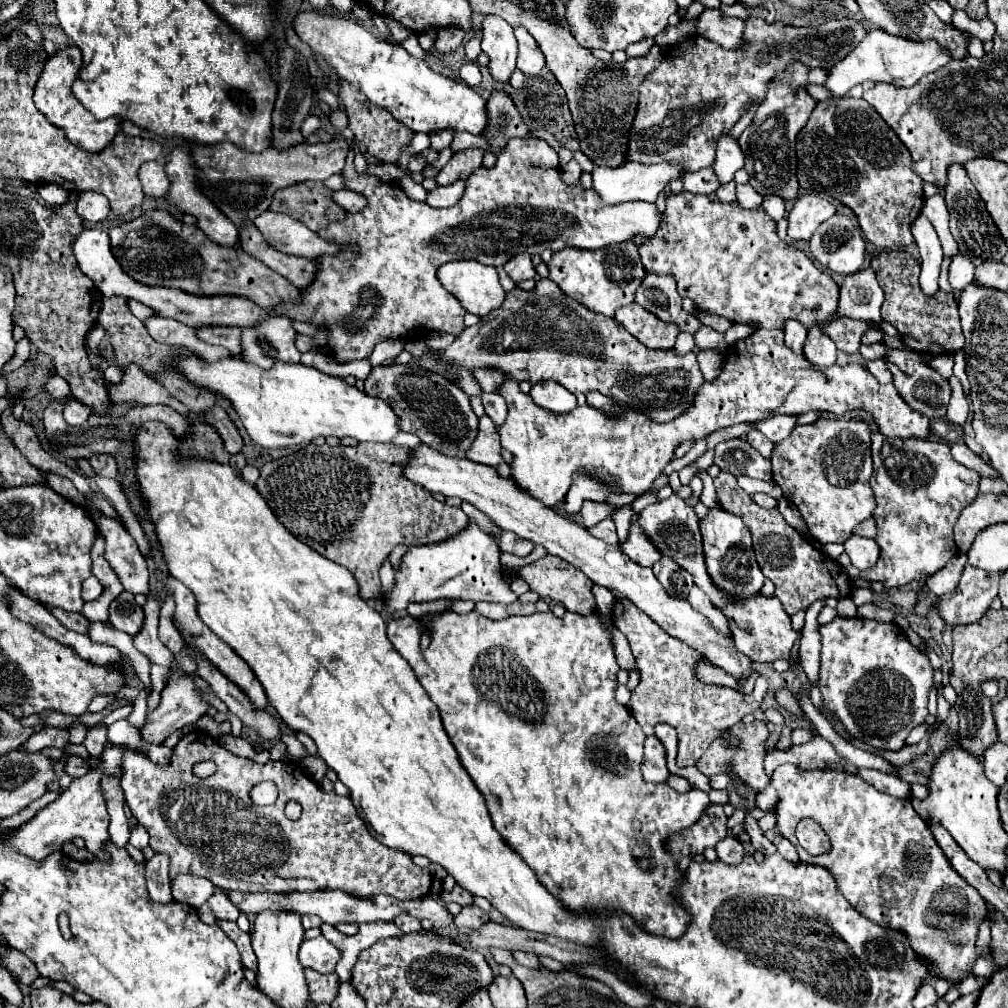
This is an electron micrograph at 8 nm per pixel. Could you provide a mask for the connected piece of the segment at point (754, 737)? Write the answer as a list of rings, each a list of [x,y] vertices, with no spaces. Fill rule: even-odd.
[[[753,721],[751,725],[741,723],[741,735],[737,733],[737,729],[735,729],[735,731],[727,729],[721,737],[717,737],[717,739],[709,745],[709,749],[705,751],[705,755],[701,757],[701,761],[697,761],[695,767],[697,767],[703,775],[707,775],[707,777],[711,777],[711,775],[715,775],[715,773],[733,773],[733,775],[737,775],[741,781],[753,783],[751,787],[753,787],[755,791],[763,791],[763,789],[771,783],[769,775],[767,775],[765,769],[763,769],[765,755],[767,755],[767,741],[769,741],[769,729],[767,729],[767,725],[765,725],[763,721]],[[729,737],[737,737],[739,743],[737,743],[737,745],[731,745],[731,743],[729,743]]]

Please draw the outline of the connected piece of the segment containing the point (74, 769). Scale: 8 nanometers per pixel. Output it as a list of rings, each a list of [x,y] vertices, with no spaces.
[[[79,757],[69,759],[67,765],[65,765],[65,773],[67,773],[69,777],[81,777],[81,775],[87,773],[87,769],[89,769],[89,763],[83,761],[83,759],[79,759]]]

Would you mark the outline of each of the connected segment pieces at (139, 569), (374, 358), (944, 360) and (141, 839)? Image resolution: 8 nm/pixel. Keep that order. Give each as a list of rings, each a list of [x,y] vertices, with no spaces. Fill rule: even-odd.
[[[101,517],[97,521],[97,527],[105,537],[105,559],[117,573],[125,591],[149,595],[147,561],[141,555],[133,537],[123,527],[123,523],[109,517]]]
[[[385,339],[385,341],[379,341],[375,345],[375,349],[373,349],[373,355],[369,357],[371,363],[373,363],[373,367],[381,365],[389,357],[397,357],[403,351],[403,345],[405,345],[405,341],[401,341],[401,339]]]
[[[936,355],[932,358],[930,365],[935,371],[937,371],[942,377],[949,379],[953,376],[954,360],[952,355]]]
[[[135,825],[135,827],[131,829],[131,839],[129,839],[129,843],[131,843],[133,847],[137,847],[139,851],[143,851],[143,849],[149,845],[149,835],[147,835],[145,827]]]

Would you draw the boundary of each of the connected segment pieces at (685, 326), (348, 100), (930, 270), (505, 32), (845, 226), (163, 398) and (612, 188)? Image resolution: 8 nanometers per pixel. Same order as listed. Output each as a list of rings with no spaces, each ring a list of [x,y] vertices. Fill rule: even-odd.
[[[647,271],[643,283],[637,289],[635,301],[663,321],[681,325],[681,331],[687,331],[691,335],[695,335],[703,327],[703,323],[695,315],[689,315],[681,309],[681,297],[677,293],[673,275],[657,275]]]
[[[341,81],[339,97],[341,97],[345,113],[349,117],[349,129],[355,133],[355,139],[361,141],[365,145],[365,149],[381,162],[395,165],[395,156],[399,156],[399,147],[409,141],[411,131],[409,129],[407,129],[407,133],[401,131],[403,125],[399,121],[395,121],[387,109],[377,109],[375,105],[369,105],[369,101],[365,101],[365,97],[361,97],[361,93],[357,93],[357,89],[345,81]]]
[[[921,215],[913,221],[911,233],[915,237],[915,243],[917,243],[919,255],[921,255],[921,277],[919,277],[921,289],[925,289],[927,295],[933,295],[939,289],[937,277],[939,277],[941,261],[943,261],[939,237],[937,237],[931,221]]]
[[[487,15],[483,21],[483,53],[489,55],[489,69],[493,79],[509,81],[515,61],[517,61],[517,39],[513,35],[513,27],[505,23],[505,19],[497,15]]]
[[[839,213],[817,227],[809,245],[813,257],[833,273],[855,273],[865,259],[861,231],[851,217]]]
[[[135,365],[127,367],[123,373],[121,383],[107,383],[111,401],[117,405],[123,403],[137,403],[137,405],[153,405],[153,403],[167,403],[181,415],[187,415],[187,407],[181,405],[177,399],[173,399],[159,383],[155,383],[151,377],[141,373]]]
[[[625,163],[621,167],[595,167],[593,169],[593,191],[607,205],[619,205],[625,201],[649,201],[655,203],[657,195],[669,187],[669,181],[681,175],[681,165],[657,163],[657,165],[641,165],[641,163]]]

